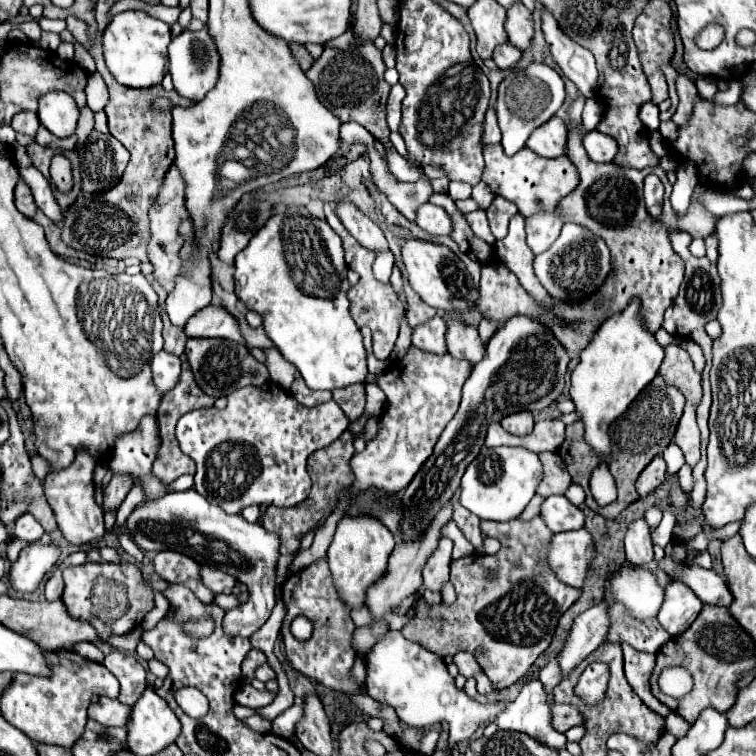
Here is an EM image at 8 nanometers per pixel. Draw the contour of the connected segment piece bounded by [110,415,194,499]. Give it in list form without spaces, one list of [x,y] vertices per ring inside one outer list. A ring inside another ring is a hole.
[[[146,415],[140,425],[136,427],[136,431],[130,433],[122,433],[112,449],[112,461],[110,461],[110,469],[112,473],[124,473],[124,475],[132,475],[134,481],[142,479],[144,481],[144,493],[146,499],[158,499],[160,495],[166,495],[168,491],[182,491],[182,489],[190,489],[194,487],[194,477],[192,475],[182,475],[180,479],[176,479],[172,485],[168,485],[168,489],[158,483],[158,479],[152,475],[152,463],[154,463],[154,455],[156,455],[156,443],[160,443],[160,435],[158,435],[158,423],[154,415]]]

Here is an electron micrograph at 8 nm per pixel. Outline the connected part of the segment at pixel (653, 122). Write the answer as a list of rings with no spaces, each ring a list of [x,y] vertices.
[[[646,101],[646,103],[640,105],[638,117],[640,117],[640,121],[642,121],[650,131],[652,131],[652,129],[658,129],[658,125],[660,125],[658,115],[660,115],[660,111],[658,111],[658,107],[656,107],[652,101]]]

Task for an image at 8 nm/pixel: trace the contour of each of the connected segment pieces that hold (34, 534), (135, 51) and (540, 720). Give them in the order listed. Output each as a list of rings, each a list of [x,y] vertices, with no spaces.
[[[24,513],[22,517],[16,519],[14,535],[18,539],[22,539],[24,543],[34,543],[34,541],[38,541],[44,535],[44,529],[42,529],[42,525],[30,513]]]
[[[124,11],[116,15],[102,33],[102,51],[108,71],[126,87],[152,87],[162,83],[168,65],[168,43],[172,41],[170,25],[144,15],[144,11]]]
[[[540,679],[528,681],[516,701],[510,703],[510,707],[500,713],[494,723],[498,729],[514,729],[526,733],[556,749],[566,745],[566,735],[552,727],[552,703],[548,703],[548,693],[544,691]]]

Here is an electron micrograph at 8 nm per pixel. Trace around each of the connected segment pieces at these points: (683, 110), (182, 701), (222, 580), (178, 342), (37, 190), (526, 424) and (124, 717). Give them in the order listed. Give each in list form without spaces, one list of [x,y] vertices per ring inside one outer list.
[[[680,75],[680,77],[678,77],[676,87],[678,87],[680,103],[678,103],[676,113],[672,115],[672,121],[674,121],[674,123],[678,123],[680,127],[686,127],[686,123],[688,123],[688,119],[690,119],[690,115],[692,115],[694,105],[696,105],[698,101],[702,101],[702,97],[698,95],[696,85],[694,85],[688,77],[684,77],[684,75]]]
[[[182,687],[174,697],[182,711],[190,717],[202,717],[208,713],[208,699],[196,687]]]
[[[210,565],[202,567],[202,581],[214,593],[222,593],[224,589],[232,589],[236,585],[236,579],[232,575],[220,571],[218,567],[210,567]]]
[[[160,299],[160,315],[162,315],[162,323],[164,323],[164,329],[162,329],[162,337],[164,337],[164,351],[172,353],[172,355],[182,355],[184,353],[184,343],[188,341],[188,337],[184,335],[184,331],[180,327],[174,327],[164,311],[164,301]]]
[[[26,167],[26,169],[20,169],[20,175],[22,179],[28,183],[28,187],[32,189],[32,197],[34,197],[34,203],[36,207],[50,219],[54,221],[56,225],[62,223],[64,219],[64,213],[52,193],[52,187],[50,187],[50,181],[36,169],[36,167]]]
[[[514,413],[514,415],[504,417],[500,423],[512,435],[528,435],[534,429],[532,413]]]
[[[100,697],[98,703],[88,707],[88,717],[96,719],[106,727],[126,725],[130,721],[130,713],[132,713],[130,705],[124,705],[118,699],[108,699],[108,697]]]

